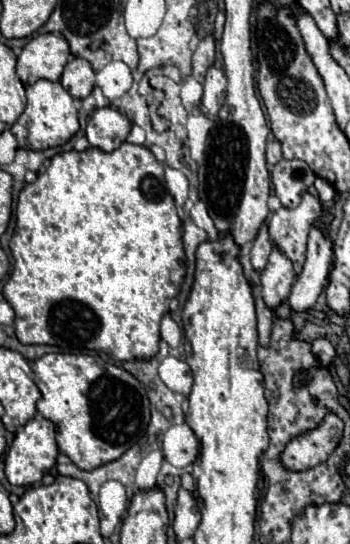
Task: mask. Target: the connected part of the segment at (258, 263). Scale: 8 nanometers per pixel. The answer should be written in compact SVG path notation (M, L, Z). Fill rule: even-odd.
M263 224L253 240L253 246L251 246L251 264L255 270L263 270L265 264L267 264L267 258L273 250L273 242L267 234L267 224Z

